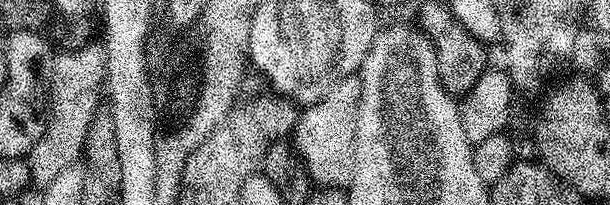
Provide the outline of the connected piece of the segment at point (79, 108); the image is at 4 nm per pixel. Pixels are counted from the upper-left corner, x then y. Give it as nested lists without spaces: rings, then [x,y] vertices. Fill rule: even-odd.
[[[93,40],[77,50],[65,50],[54,57],[49,68],[47,91],[47,121],[39,140],[28,152],[29,180],[34,187],[44,188],[59,177],[63,168],[74,165],[82,157],[87,128],[98,113],[97,101],[102,101],[105,85],[105,48]]]

